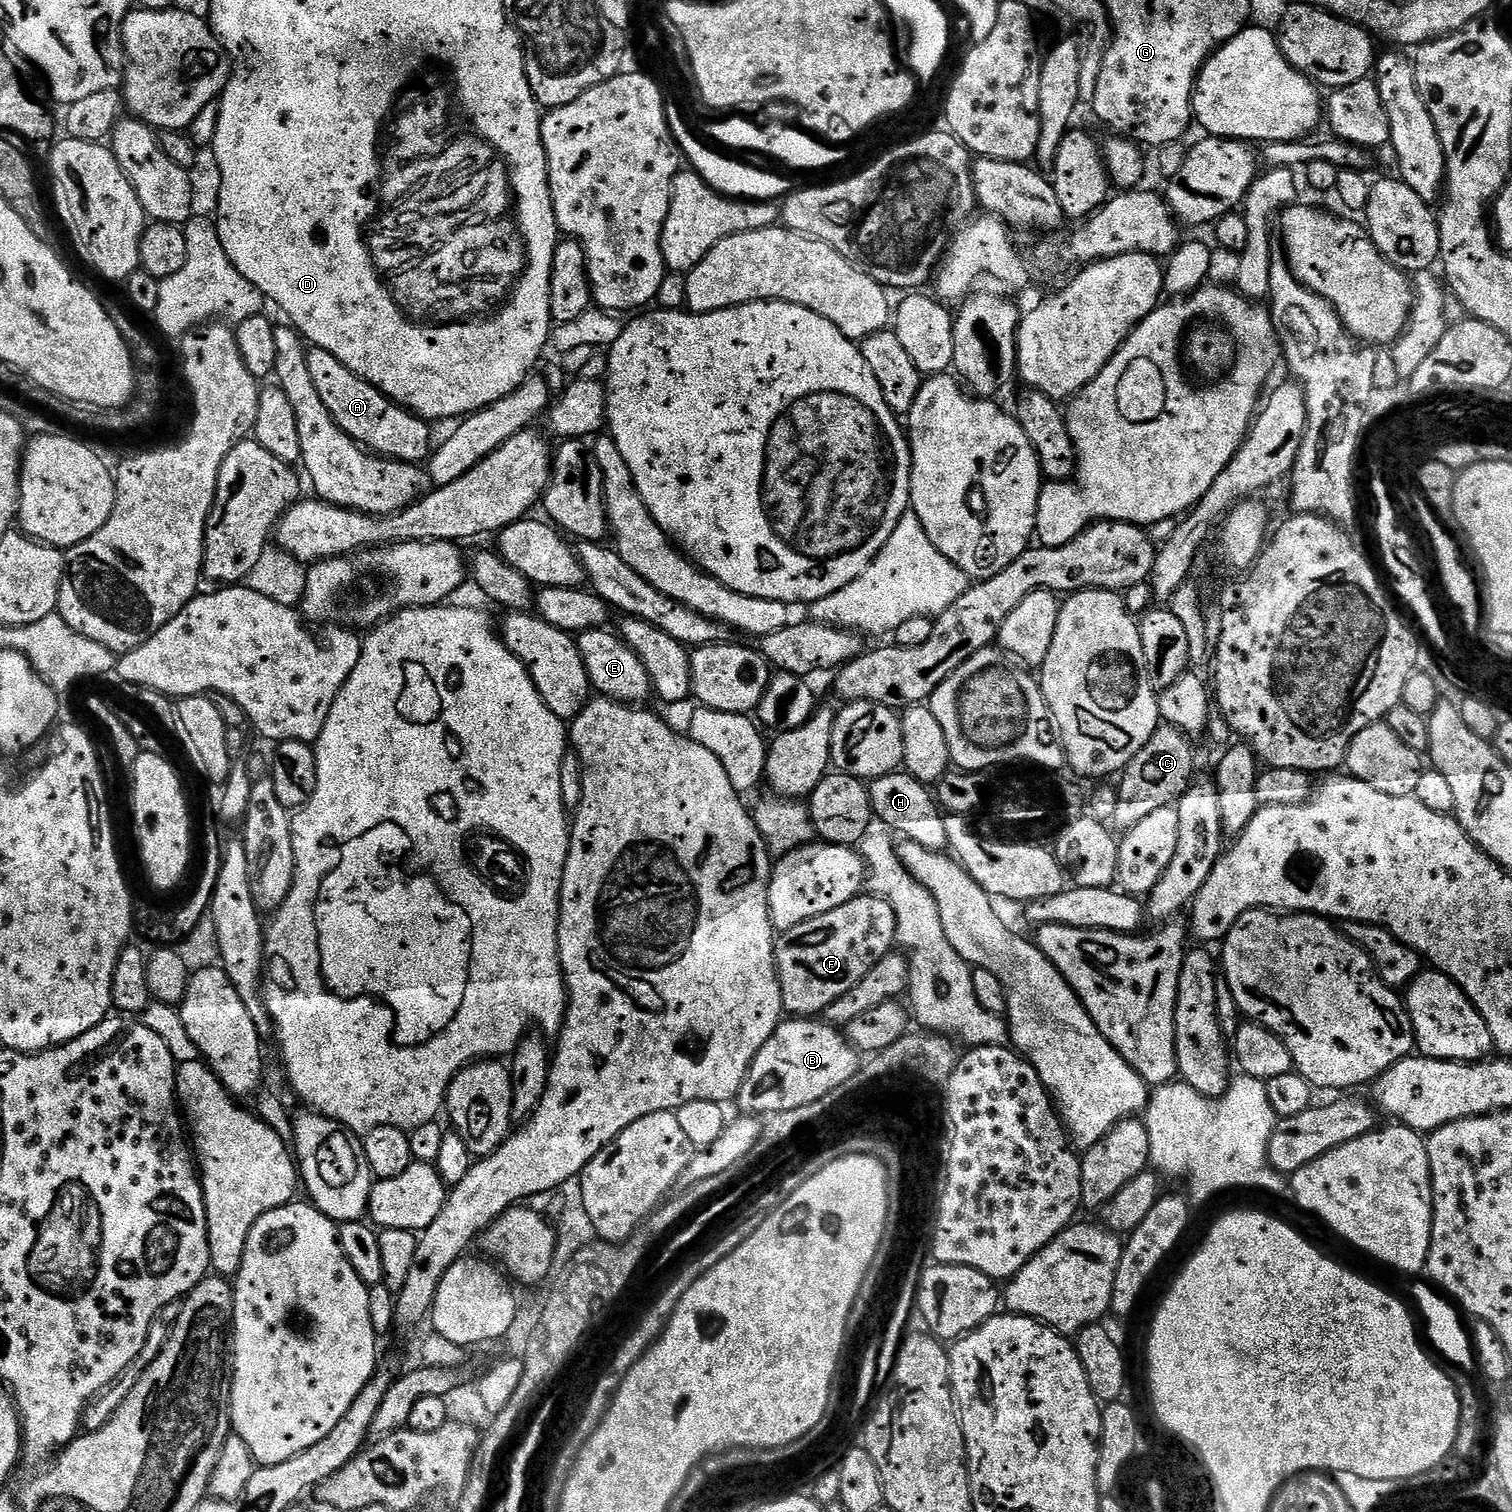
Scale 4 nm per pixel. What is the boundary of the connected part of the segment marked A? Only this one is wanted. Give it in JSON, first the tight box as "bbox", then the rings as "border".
{"bbox":[306,347,432,462],"border":[[[309,347],[306,363],[310,366],[310,382],[318,390],[318,398],[330,410],[334,422],[351,440],[378,456],[387,456],[390,460],[420,462],[429,455],[432,444],[432,432],[429,421],[415,412],[409,412],[401,404],[389,400],[370,382],[354,374],[326,350]]]}

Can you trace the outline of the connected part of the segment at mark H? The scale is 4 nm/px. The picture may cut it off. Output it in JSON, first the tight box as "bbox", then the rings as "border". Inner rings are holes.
{"bbox":[868,770,948,852],"border":[[[897,770],[889,776],[871,781],[868,784],[868,793],[872,803],[872,815],[879,823],[881,820],[885,824],[881,824],[885,829],[893,833],[901,832],[904,840],[917,840],[922,846],[935,852],[944,852],[948,848],[945,813],[934,799],[929,785],[918,782],[903,770]]]}

